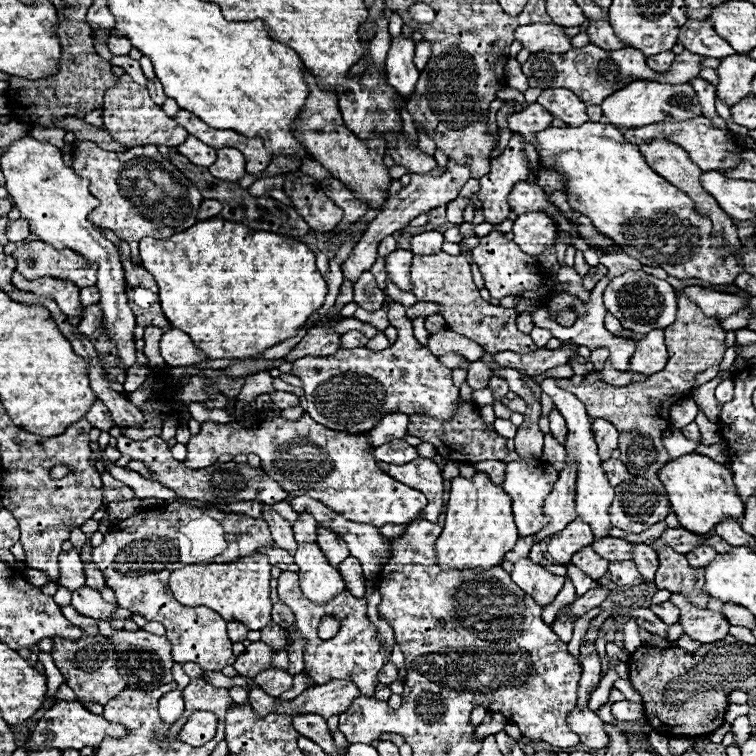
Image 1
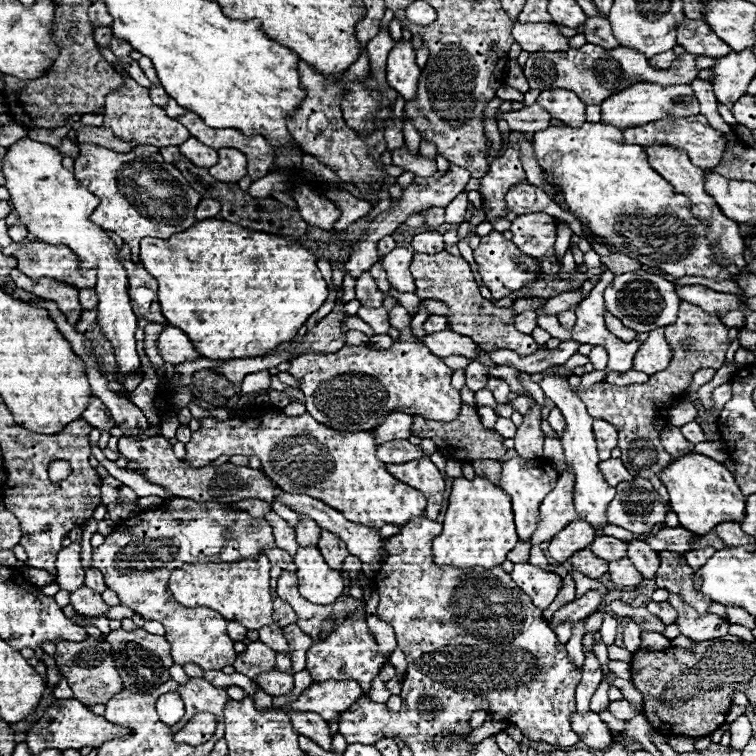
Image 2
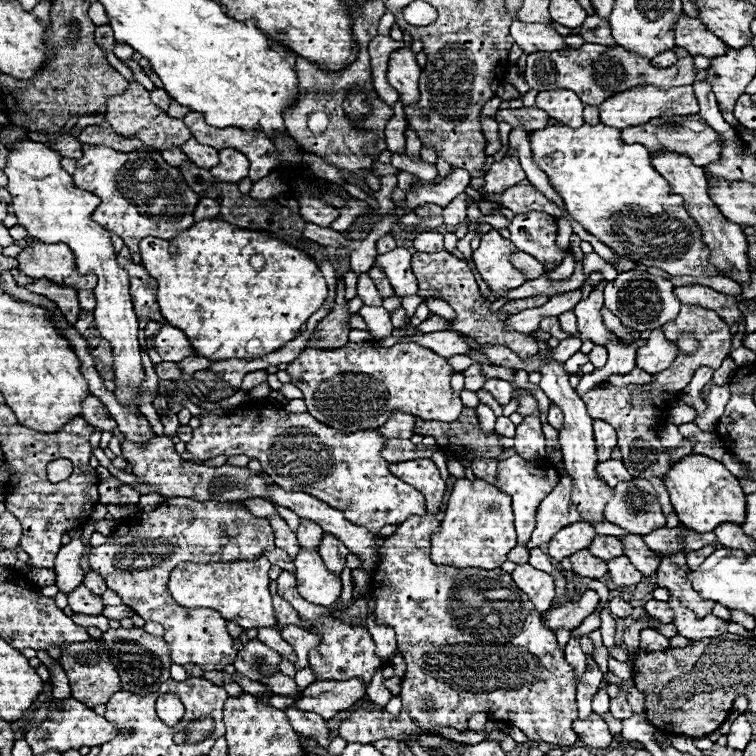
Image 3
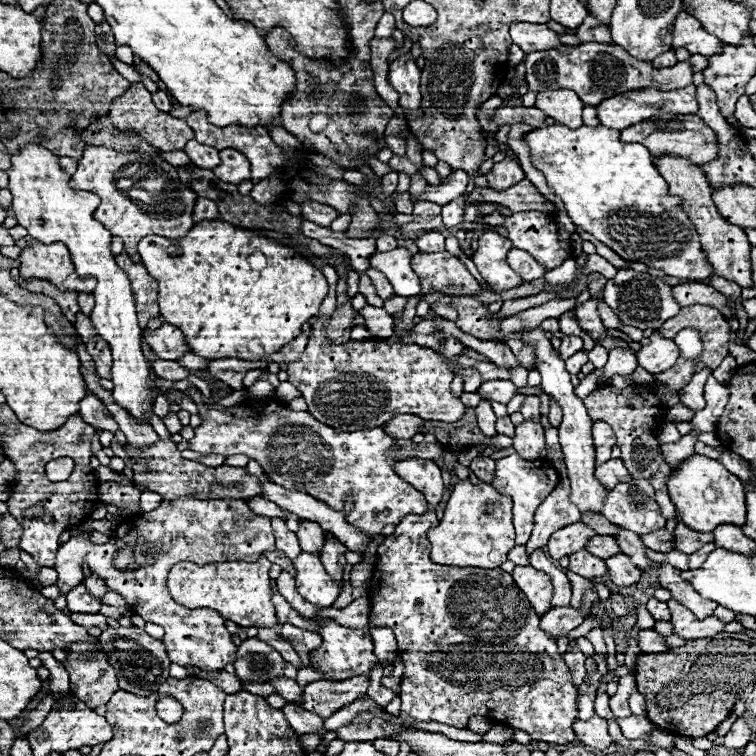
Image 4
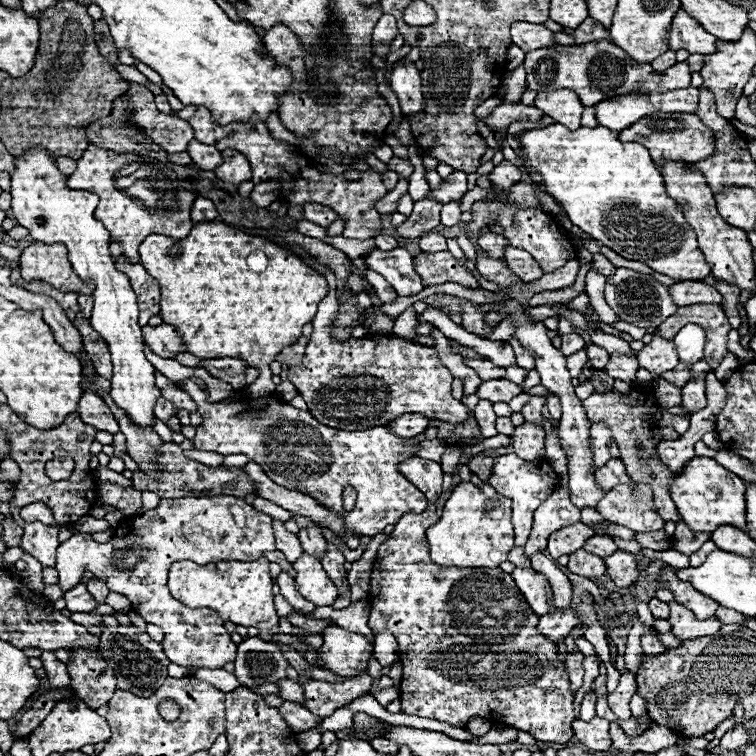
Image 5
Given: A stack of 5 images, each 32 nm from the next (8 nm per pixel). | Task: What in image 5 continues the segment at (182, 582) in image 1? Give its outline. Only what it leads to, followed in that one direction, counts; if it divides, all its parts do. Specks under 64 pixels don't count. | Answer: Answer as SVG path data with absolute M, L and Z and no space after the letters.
M266 558L252 562L216 562L206 566L180 560L170 566L168 588L176 600L190 608L212 608L222 620L240 624L244 628L278 632L280 616L274 608L272 576L268 572L268 564L270 562Z

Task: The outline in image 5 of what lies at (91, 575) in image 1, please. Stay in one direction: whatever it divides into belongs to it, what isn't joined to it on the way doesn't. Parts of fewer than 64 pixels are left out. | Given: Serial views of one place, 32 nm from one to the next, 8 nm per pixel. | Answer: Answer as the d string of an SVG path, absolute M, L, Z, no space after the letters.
M94 578L88 582L88 592L94 596L94 600L96 600L98 604L104 604L106 596L110 594L110 590L106 588L106 584L104 584L102 580L94 580Z

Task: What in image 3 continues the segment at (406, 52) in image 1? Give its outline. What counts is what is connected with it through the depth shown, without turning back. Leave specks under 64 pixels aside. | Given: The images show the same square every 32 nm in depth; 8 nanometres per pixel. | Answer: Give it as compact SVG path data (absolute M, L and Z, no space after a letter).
M400 48L392 52L388 64L388 82L392 88L398 90L404 106L414 106L420 100L420 90L418 90L420 72L422 70L418 68L410 48Z

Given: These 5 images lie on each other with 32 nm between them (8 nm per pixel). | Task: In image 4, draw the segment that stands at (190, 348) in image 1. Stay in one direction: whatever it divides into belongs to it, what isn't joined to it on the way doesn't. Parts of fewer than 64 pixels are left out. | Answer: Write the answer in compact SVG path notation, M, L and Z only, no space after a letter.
M162 324L156 330L144 330L144 338L154 354L158 354L162 360L178 360L188 352L186 340L178 328L172 328L170 324Z

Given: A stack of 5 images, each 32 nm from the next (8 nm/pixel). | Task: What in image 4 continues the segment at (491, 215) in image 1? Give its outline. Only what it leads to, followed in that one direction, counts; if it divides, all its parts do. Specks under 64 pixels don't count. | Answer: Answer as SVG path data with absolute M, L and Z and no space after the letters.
M504 158L502 162L494 164L492 172L488 172L486 178L488 178L488 188L500 192L500 190L506 190L506 188L518 184L520 180L524 180L524 172L516 160Z

